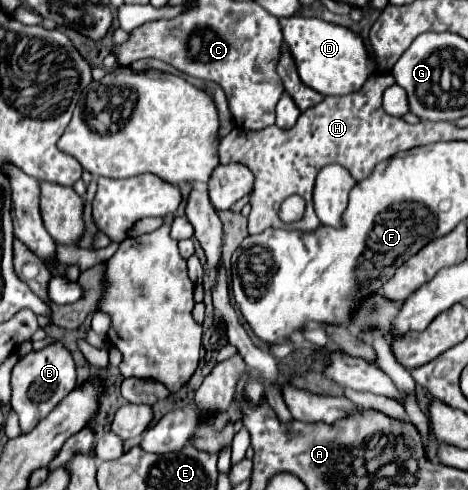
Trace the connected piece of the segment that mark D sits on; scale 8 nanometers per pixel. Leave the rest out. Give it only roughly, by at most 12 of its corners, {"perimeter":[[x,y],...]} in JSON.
{"perimeter":[[281,18],[301,82],[351,94],[373,62],[351,30]]}

